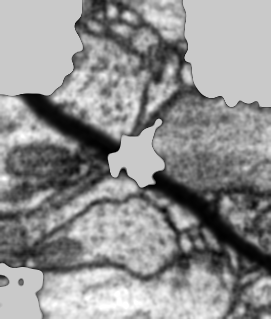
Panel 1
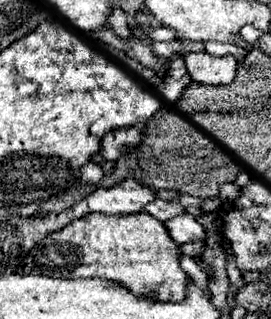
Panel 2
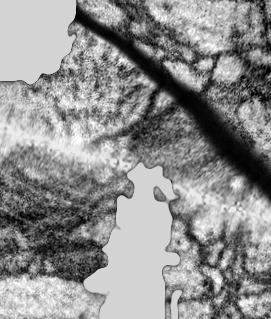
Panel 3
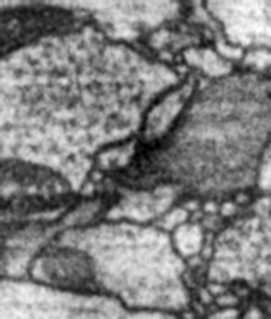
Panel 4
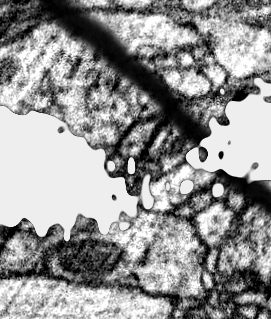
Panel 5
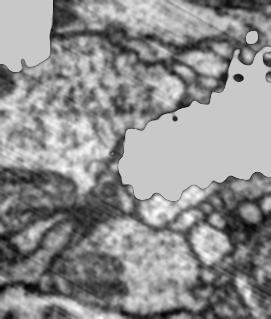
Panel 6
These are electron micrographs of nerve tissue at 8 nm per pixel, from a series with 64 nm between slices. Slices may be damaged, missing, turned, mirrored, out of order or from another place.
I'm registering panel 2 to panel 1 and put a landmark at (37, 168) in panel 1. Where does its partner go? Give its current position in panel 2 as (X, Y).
(36, 171)

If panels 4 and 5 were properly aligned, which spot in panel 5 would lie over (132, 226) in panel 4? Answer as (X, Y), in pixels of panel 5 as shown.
(144, 214)

